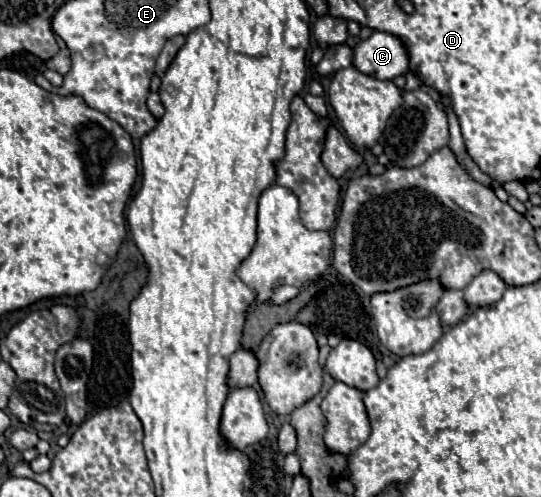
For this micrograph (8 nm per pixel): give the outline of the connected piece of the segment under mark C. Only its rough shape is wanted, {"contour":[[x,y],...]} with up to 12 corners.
{"contour":[[374,32],[352,48],[362,74],[406,74],[408,54],[396,36]]}

